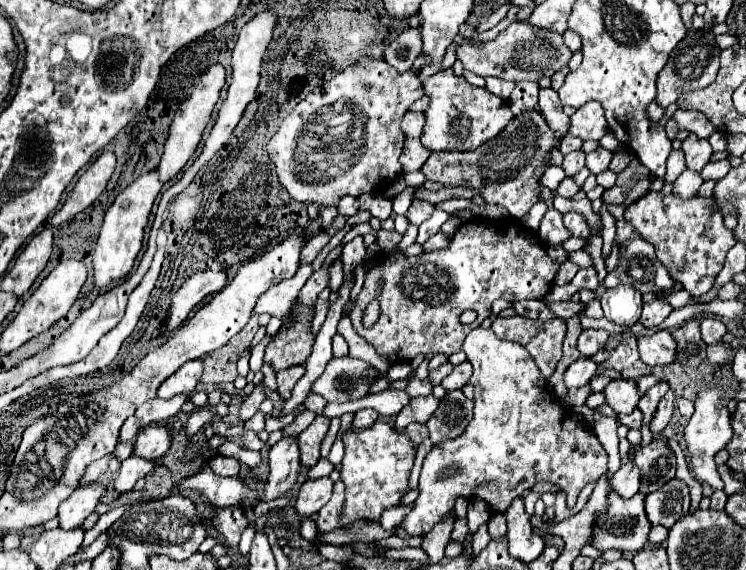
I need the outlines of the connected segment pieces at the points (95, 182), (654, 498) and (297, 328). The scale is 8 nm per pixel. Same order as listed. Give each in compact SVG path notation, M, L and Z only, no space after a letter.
M103 152L77 180L75 188L67 194L67 200L59 212L51 218L51 226L59 226L79 212L83 212L87 206L91 206L101 192L105 190L111 174L115 170L115 154L113 152Z
M673 478L645 498L645 512L653 526L661 524L671 528L689 512L689 502L689 486L683 480Z
M295 300L289 310L289 318L283 322L283 328L277 332L273 342L267 344L263 362L271 364L276 372L305 364L315 342L315 334L311 330L313 316L313 306L305 306Z

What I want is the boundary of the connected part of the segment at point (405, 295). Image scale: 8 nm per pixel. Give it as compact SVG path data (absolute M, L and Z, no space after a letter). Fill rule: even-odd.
M507 218L507 226L501 220L499 226L495 222L463 222L445 250L411 258L401 254L379 256L377 264L367 272L363 290L349 318L355 332L393 364L413 360L417 354L433 356L443 352L449 356L459 352L465 336L491 316L491 304L497 298L513 302L513 284L515 302L539 300L551 290L555 274L557 262L549 258L547 244L537 234L529 234L525 226L521 234L515 218ZM511 276L515 276L515 280ZM379 282L383 282L383 286L379 286ZM371 300L379 300L381 316L377 324L367 330L361 324L361 316ZM467 308L477 312L473 324L459 322L461 312Z

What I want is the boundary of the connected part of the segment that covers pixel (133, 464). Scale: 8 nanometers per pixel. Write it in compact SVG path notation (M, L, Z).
M129 456L127 460L121 462L119 474L113 480L113 488L117 492L129 492L129 490L133 490L133 486L137 484L139 478L145 478L155 468L157 468L157 462L153 462L153 460L145 460L145 458L139 458L139 456Z

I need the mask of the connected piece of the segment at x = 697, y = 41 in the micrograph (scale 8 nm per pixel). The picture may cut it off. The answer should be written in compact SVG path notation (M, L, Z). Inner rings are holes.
M711 28L687 30L687 36L675 46L667 64L663 66L661 74L657 76L657 98L655 98L657 104L667 108L685 90L697 90L697 88L709 86L715 80L717 70L719 70L719 52L721 52L721 48L717 46L715 34L711 32Z

